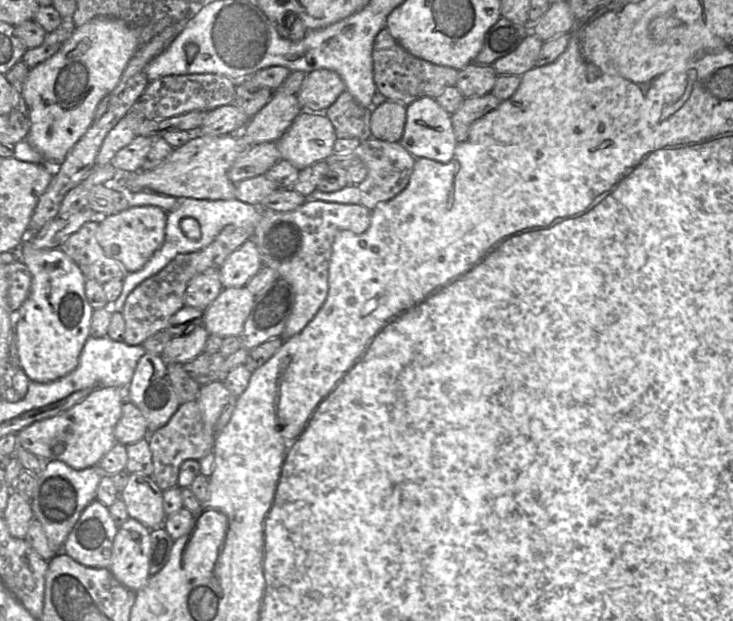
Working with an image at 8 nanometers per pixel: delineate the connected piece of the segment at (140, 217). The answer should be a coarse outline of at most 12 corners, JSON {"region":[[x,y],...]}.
{"region":[[136,206],[101,216],[96,239],[126,273],[162,247],[168,212]]}

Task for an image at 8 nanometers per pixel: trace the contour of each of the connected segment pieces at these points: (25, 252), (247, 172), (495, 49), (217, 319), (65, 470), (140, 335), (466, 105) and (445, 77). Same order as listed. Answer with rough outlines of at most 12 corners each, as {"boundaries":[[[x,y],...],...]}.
{"boundaries":[[[61,249],[17,250],[31,274],[18,366],[48,383],[78,366],[93,308]],[[276,142],[250,146],[230,167],[238,184],[281,160]],[[504,17],[472,61],[493,64],[513,51],[530,24]],[[246,286],[223,288],[202,325],[222,339],[239,336],[255,297]],[[46,461],[31,496],[50,547],[60,552],[96,499],[99,466]],[[227,225],[128,295],[124,342],[141,345],[181,309],[188,282],[253,238]],[[491,92],[464,97],[451,115],[457,143],[500,102]],[[386,28],[374,40],[377,90],[405,106],[455,86],[458,70],[415,57]]]}

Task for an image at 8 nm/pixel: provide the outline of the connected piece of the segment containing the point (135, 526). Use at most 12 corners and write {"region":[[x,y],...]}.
{"region":[[129,517],[109,570],[136,592],[150,577],[150,529]]}

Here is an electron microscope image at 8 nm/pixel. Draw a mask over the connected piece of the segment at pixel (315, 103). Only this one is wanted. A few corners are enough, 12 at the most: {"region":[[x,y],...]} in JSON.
{"region":[[338,73],[306,74],[303,111],[325,113],[345,90]]}

